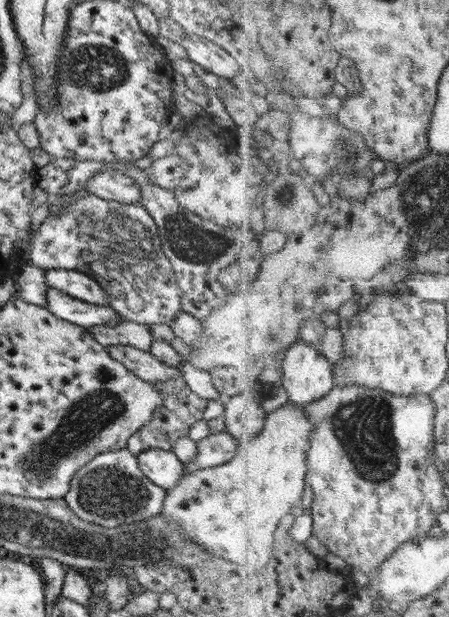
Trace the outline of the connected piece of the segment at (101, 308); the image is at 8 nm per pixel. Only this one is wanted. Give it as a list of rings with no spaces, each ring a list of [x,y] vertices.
[[[45,289],[45,305],[49,313],[85,329],[113,320],[117,314],[109,306],[78,301],[59,293],[57,289]]]

